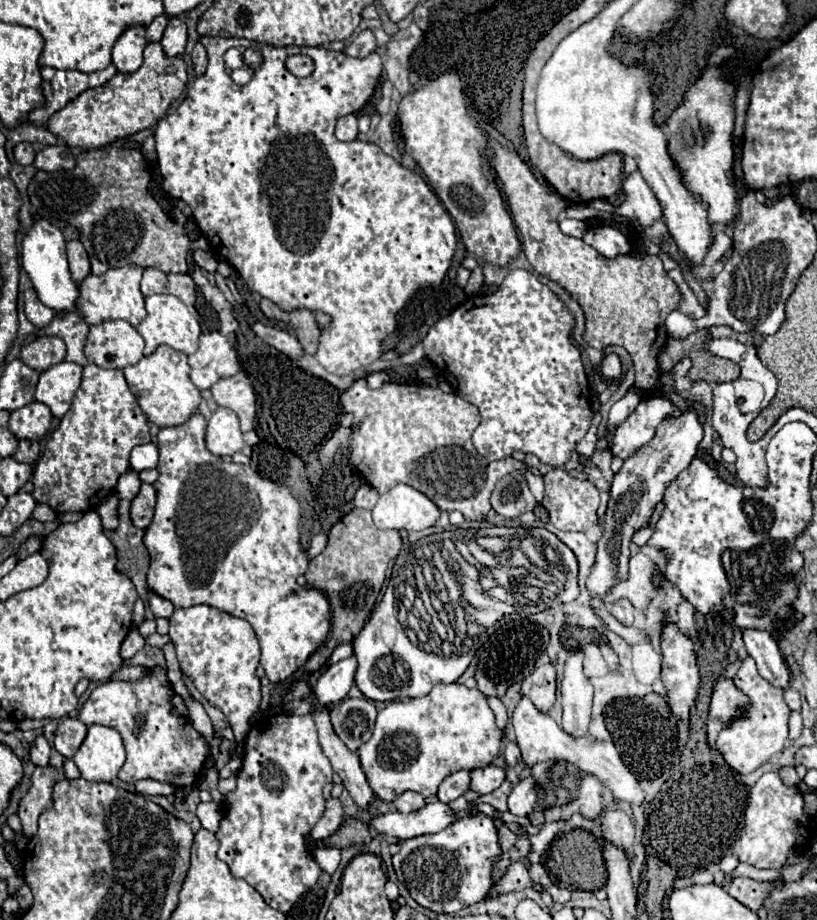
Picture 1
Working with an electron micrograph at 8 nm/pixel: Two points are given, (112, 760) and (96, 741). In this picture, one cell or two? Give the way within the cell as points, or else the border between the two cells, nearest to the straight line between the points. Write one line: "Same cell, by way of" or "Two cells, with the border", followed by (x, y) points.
Same cell, by way of (103, 752)

